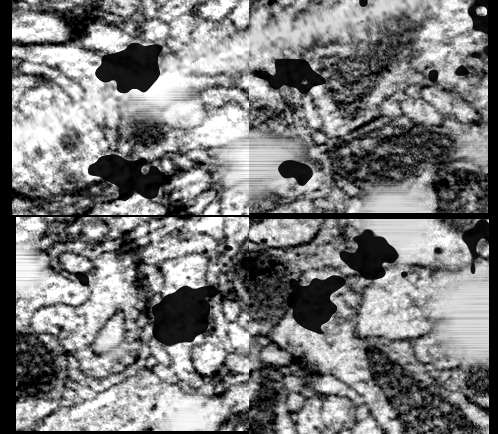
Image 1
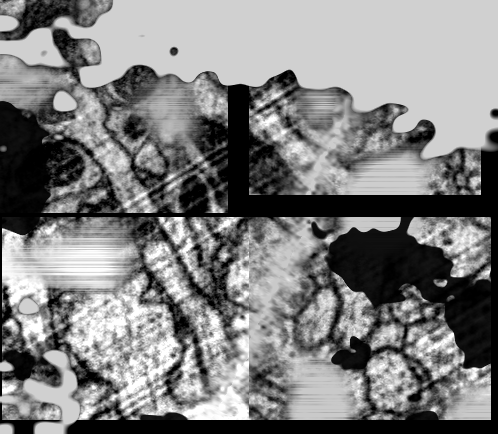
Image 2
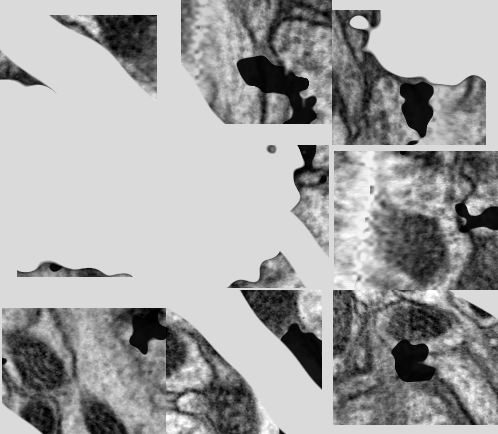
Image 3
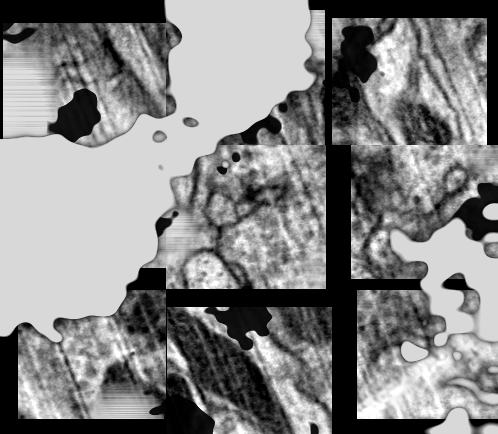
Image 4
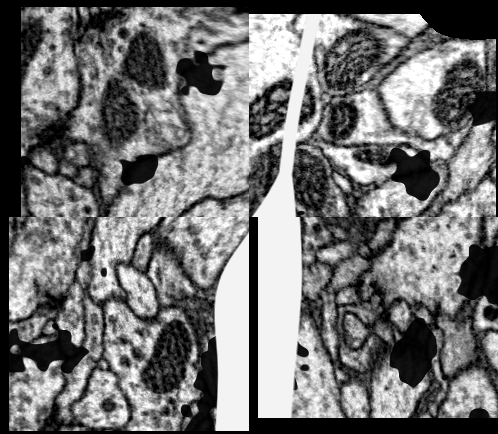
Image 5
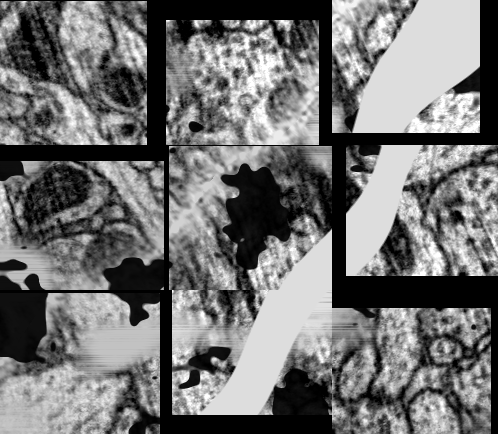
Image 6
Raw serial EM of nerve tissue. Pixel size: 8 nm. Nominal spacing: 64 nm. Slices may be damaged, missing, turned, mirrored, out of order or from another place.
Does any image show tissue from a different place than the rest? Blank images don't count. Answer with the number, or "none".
1

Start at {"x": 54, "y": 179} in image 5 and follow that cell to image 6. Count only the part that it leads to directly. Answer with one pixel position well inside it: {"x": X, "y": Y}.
{"x": 476, "y": 221}

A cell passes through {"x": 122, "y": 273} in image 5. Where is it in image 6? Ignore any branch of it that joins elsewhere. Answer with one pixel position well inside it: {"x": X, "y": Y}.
{"x": 357, "y": 374}

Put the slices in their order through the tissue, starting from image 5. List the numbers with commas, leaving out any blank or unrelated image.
5, 3, 4, 2, 6

